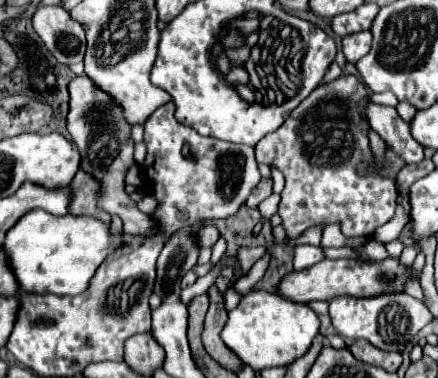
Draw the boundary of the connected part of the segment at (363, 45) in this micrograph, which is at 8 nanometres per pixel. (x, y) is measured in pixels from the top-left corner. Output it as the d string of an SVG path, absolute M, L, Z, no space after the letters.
M362 30L358 34L352 34L350 38L344 38L344 42L342 42L344 58L348 62L356 64L360 58L364 58L370 52L370 44L372 44L370 30Z

